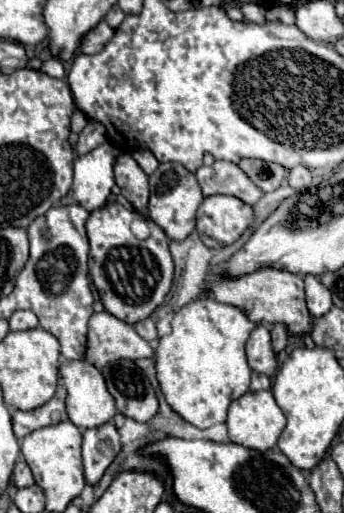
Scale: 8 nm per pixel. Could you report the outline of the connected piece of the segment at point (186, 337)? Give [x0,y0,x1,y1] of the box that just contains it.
[154,297,256,429]

